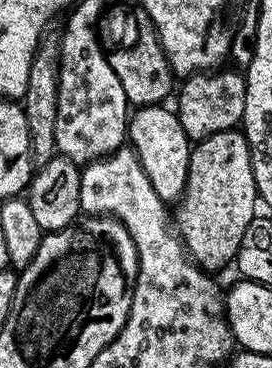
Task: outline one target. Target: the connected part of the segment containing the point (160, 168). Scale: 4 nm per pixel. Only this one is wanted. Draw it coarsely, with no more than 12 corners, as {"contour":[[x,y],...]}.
{"contour":[[134,109],[127,142],[166,204],[185,193],[191,143],[176,113]]}

